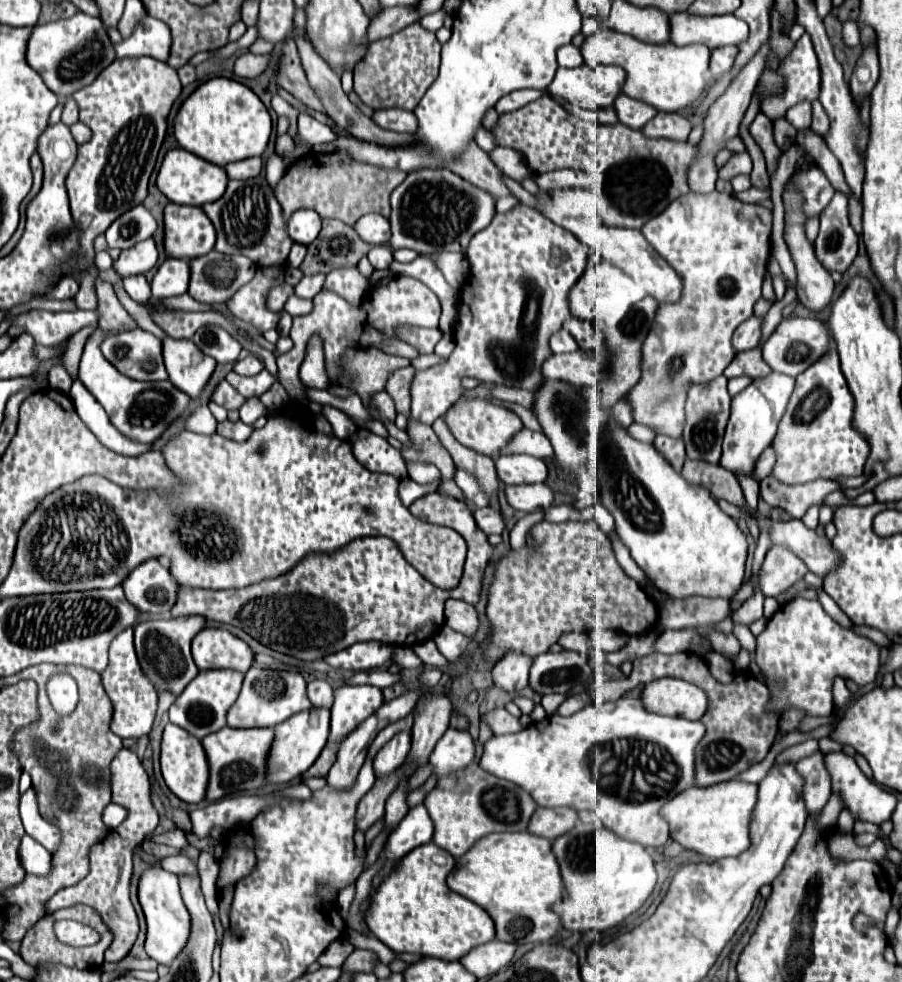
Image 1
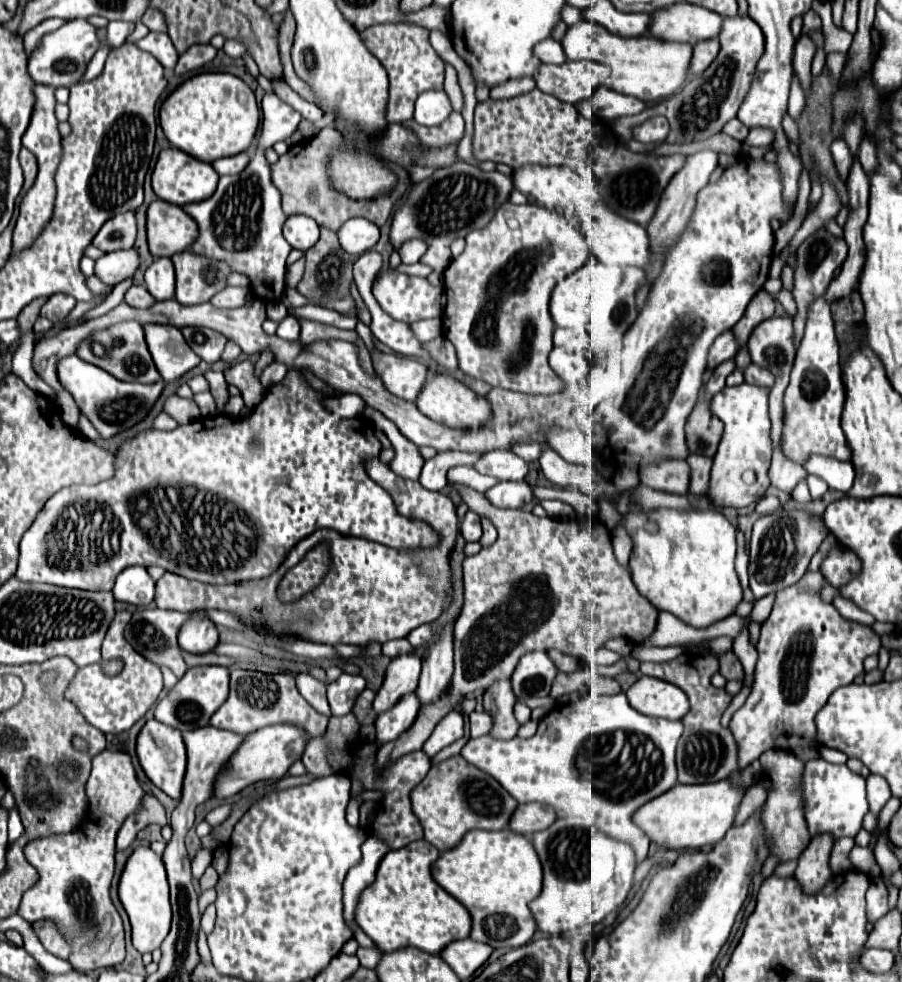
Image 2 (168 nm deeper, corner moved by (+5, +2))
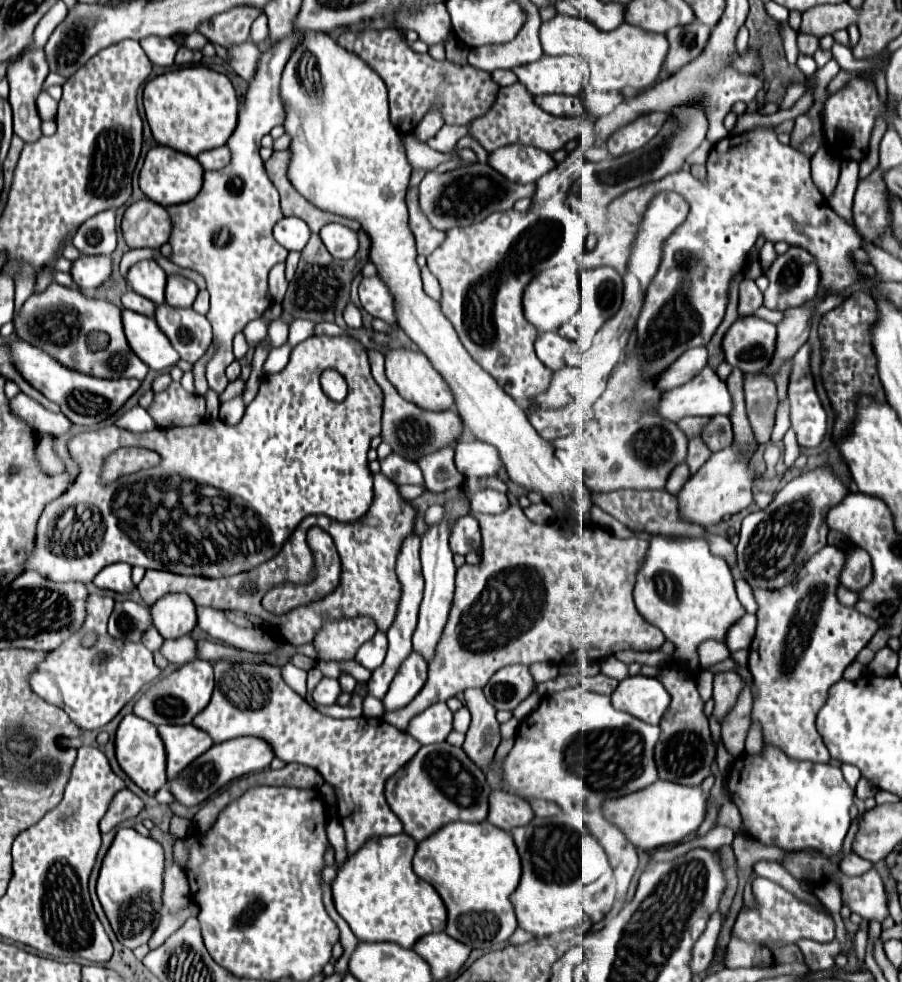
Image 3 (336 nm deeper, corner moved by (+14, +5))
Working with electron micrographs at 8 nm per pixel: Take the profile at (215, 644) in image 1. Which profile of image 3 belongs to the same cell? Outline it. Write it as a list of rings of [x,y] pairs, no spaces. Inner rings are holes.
[[[167,594],[153,604],[153,624],[163,638],[181,638],[197,626],[197,608],[187,594]]]

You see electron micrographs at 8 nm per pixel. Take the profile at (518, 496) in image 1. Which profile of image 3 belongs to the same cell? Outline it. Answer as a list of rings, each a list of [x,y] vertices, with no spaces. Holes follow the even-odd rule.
[[[477,490],[469,496],[471,508],[475,512],[483,512],[483,514],[501,514],[503,510],[509,508],[509,498],[505,492],[497,492],[497,490]]]

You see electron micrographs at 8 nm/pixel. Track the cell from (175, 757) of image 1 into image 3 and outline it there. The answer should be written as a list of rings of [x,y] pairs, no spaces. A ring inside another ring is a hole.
[[[129,714],[121,720],[115,736],[115,754],[125,770],[125,774],[149,796],[155,796],[159,788],[167,784],[167,770],[165,770],[165,744],[161,742],[157,726],[153,722],[145,722],[135,714]]]

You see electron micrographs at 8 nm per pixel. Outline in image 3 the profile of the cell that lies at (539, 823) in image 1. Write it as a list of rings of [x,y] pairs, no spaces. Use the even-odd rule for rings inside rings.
[[[493,790],[489,796],[489,822],[501,830],[513,830],[517,826],[525,826],[533,820],[535,812],[531,804],[519,796]]]

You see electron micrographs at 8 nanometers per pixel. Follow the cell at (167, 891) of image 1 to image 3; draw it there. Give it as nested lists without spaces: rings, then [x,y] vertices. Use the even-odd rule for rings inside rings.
[[[119,828],[99,872],[97,896],[117,934],[127,948],[147,944],[159,924],[163,890],[163,848],[153,838],[141,836],[133,828]]]

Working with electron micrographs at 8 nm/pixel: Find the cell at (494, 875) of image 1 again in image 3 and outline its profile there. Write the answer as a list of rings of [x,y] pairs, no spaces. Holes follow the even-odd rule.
[[[491,822],[447,824],[437,830],[437,834],[419,842],[413,870],[443,898],[449,912],[445,932],[451,938],[471,948],[491,948],[493,944],[509,940],[515,932],[517,918],[509,896],[519,886],[521,860],[511,832]]]

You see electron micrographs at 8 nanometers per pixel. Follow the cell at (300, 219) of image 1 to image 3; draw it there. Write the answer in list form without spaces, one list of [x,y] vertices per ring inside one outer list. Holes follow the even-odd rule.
[[[281,218],[273,228],[275,240],[287,250],[303,250],[309,242],[309,226],[299,218]]]

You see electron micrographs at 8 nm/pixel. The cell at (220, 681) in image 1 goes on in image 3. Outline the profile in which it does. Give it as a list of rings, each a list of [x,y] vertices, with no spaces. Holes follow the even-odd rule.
[[[193,660],[163,680],[155,682],[135,704],[133,712],[153,724],[191,724],[193,718],[209,704],[213,692],[213,666],[207,660]]]

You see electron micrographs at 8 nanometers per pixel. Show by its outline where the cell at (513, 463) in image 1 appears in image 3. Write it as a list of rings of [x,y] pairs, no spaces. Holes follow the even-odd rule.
[[[471,440],[455,446],[455,466],[465,476],[495,476],[503,468],[503,462],[495,446]]]

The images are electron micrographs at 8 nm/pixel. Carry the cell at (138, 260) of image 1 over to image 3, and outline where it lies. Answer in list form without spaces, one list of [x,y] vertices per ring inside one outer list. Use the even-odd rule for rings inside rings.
[[[81,256],[73,262],[71,276],[75,284],[83,290],[101,286],[113,272],[111,256]]]

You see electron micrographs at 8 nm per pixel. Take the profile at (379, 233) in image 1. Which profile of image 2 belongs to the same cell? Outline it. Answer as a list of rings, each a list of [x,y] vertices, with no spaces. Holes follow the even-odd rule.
[[[360,217],[346,221],[338,229],[340,245],[350,255],[362,255],[362,253],[370,251],[378,243],[378,237],[380,237],[378,227],[370,221],[362,221]]]

